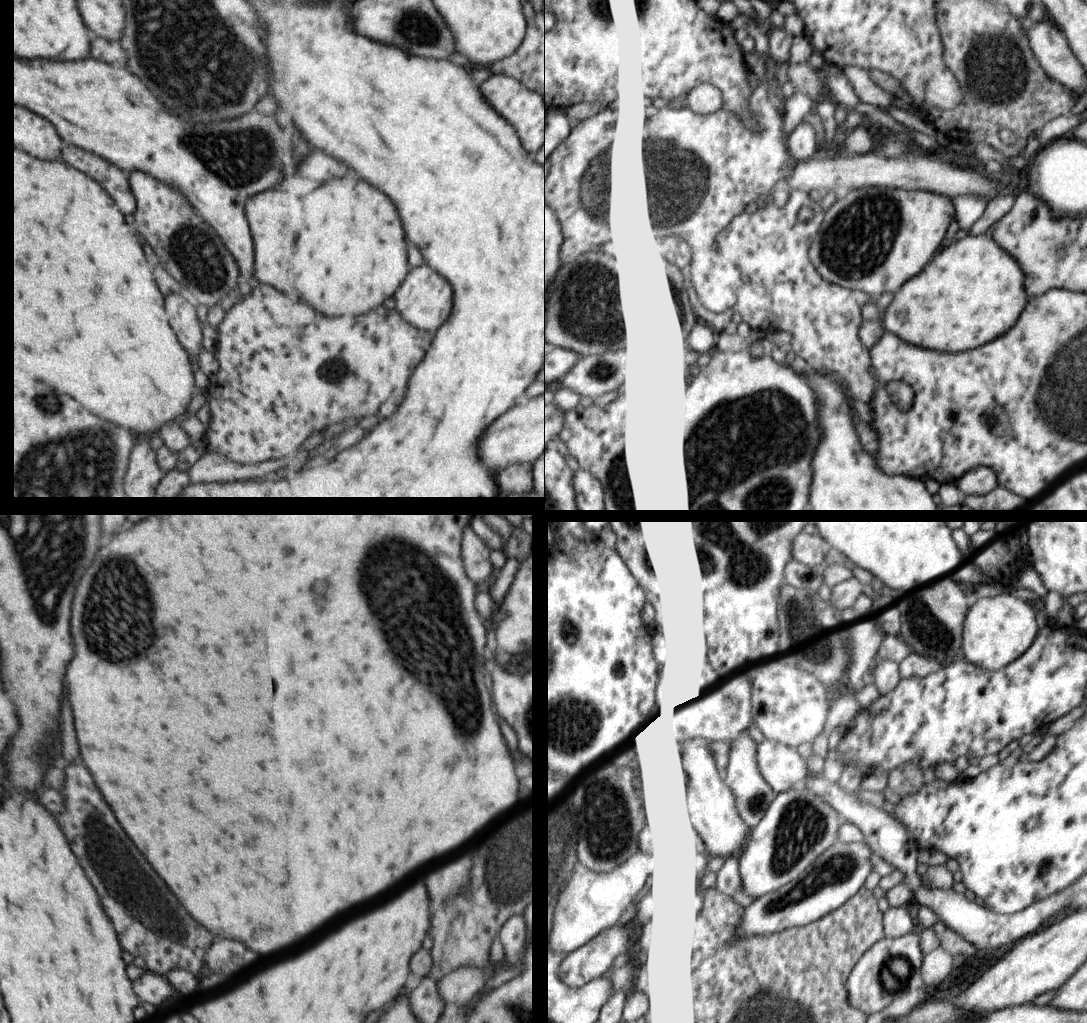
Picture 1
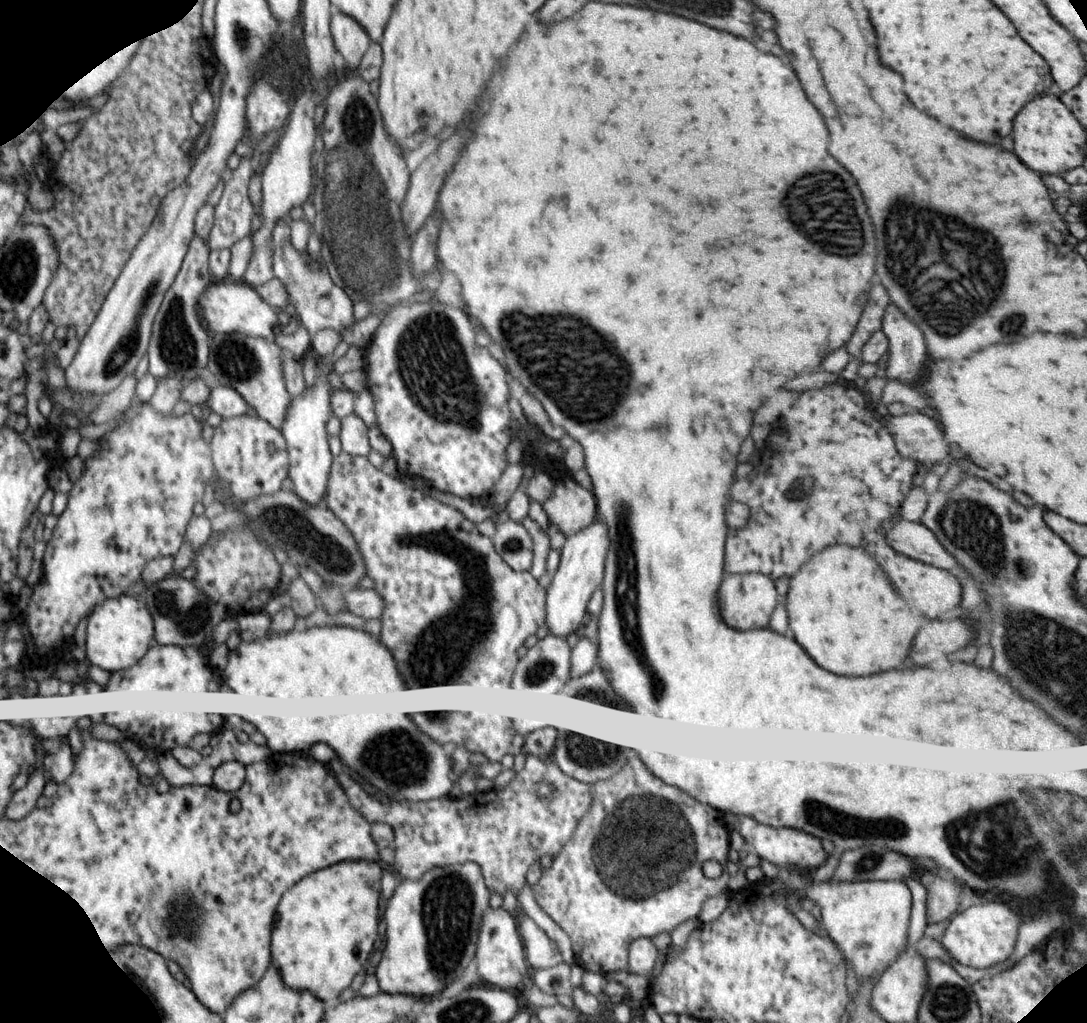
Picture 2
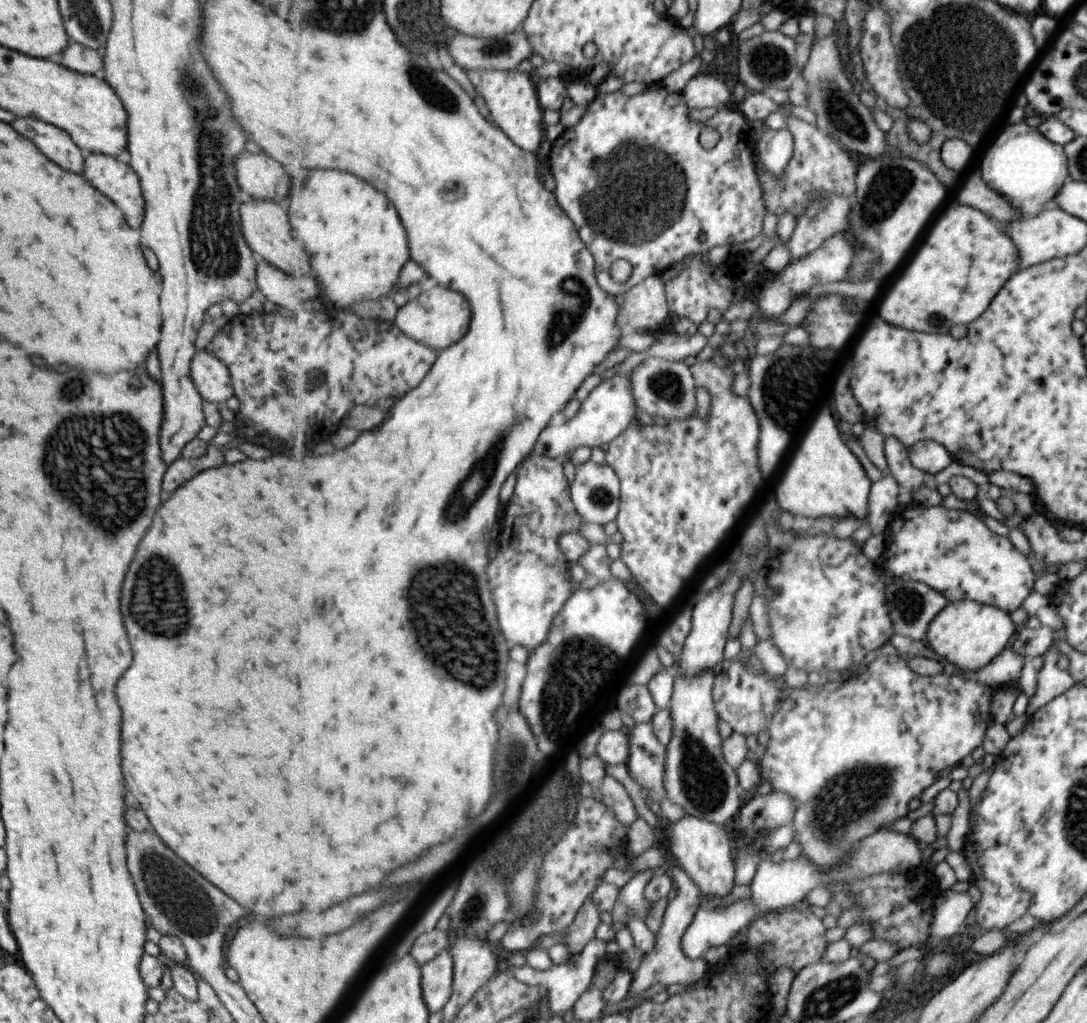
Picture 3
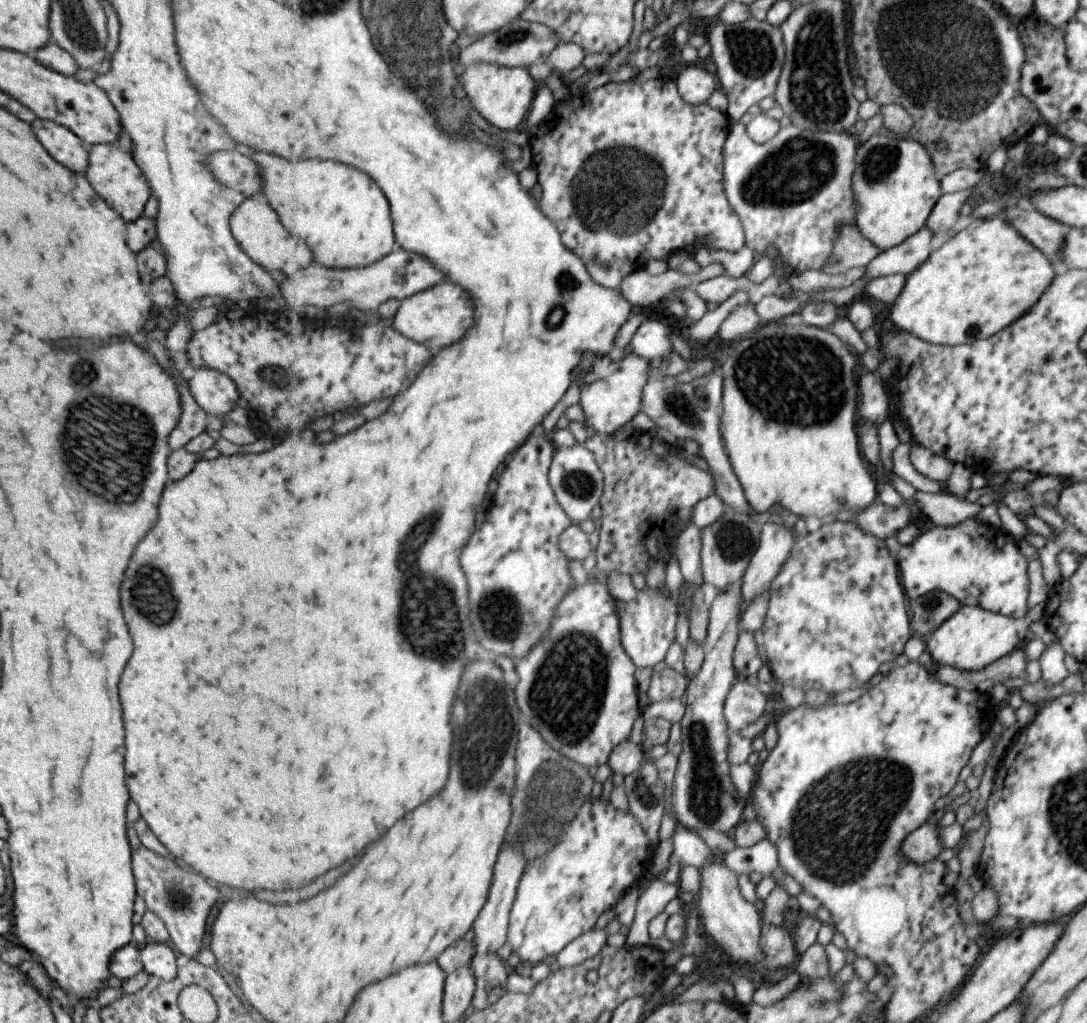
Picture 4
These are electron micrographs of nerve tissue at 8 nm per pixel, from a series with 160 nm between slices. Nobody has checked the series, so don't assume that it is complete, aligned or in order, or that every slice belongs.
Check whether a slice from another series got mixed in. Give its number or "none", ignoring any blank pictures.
none

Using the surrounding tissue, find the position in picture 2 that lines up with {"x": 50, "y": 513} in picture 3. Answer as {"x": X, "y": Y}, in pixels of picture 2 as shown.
{"x": 962, "y": 227}

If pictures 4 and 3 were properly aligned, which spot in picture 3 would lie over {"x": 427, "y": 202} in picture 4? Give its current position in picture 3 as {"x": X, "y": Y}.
{"x": 432, "y": 206}

